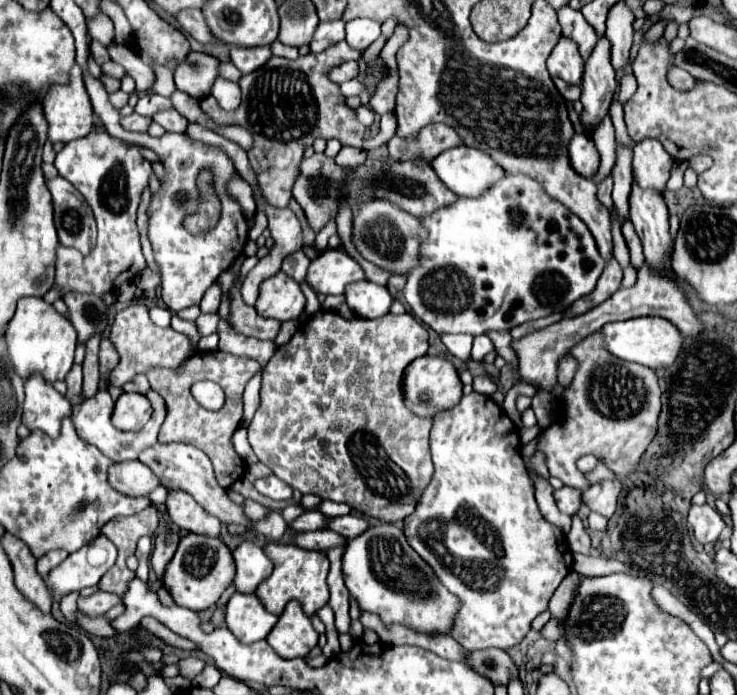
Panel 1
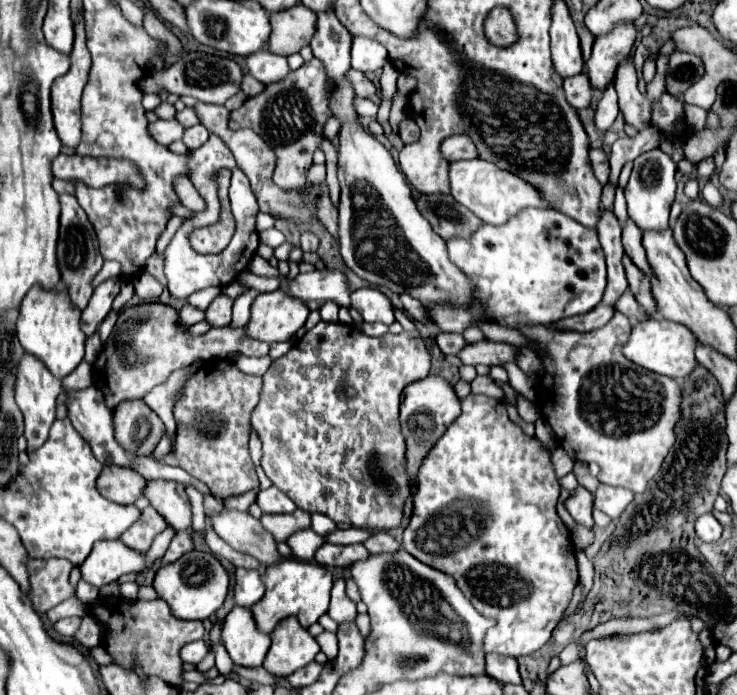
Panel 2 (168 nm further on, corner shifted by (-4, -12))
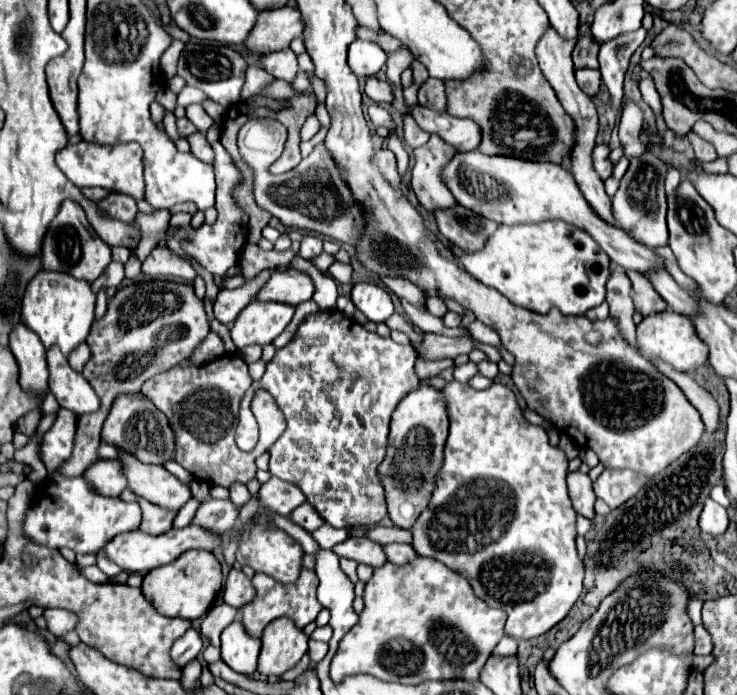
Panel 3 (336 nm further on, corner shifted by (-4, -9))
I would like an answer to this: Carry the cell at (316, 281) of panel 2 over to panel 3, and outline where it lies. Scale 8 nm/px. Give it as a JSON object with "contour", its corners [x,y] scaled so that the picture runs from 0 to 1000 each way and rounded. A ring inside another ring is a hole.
{"contour":[[[388,387],[388,390],[372,390],[366,396],[366,401],[355,410],[353,422],[347,422],[347,433],[404,439],[410,433],[423,430],[423,422],[426,422],[426,407],[415,393],[407,393],[402,387]]]}

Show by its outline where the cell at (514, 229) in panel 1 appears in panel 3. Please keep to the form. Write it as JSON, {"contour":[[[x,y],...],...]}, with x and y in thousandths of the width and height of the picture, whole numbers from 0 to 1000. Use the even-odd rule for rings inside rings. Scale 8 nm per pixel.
{"contour":[[[738,318],[725,324],[692,324],[692,327],[678,324],[654,361],[638,364],[627,361],[619,353],[611,353],[611,358],[630,378],[632,390],[638,390],[640,399],[646,399],[662,413],[676,416],[684,427],[689,427],[692,436],[735,453],[744,450],[749,442],[757,442],[757,447],[765,453],[792,453],[798,445],[814,439],[822,424],[822,404],[828,399],[825,367],[795,332],[771,324],[765,318]]]}

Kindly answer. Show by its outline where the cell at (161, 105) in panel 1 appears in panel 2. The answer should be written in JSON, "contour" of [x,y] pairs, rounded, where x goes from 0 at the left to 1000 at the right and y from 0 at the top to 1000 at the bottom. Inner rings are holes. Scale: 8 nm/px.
{"contour":[[[250,155],[247,161],[242,161],[242,164],[239,164],[239,173],[242,173],[244,178],[250,178],[250,184],[255,184],[255,181],[263,181],[263,178],[269,178],[266,161],[263,161],[261,155]]]}

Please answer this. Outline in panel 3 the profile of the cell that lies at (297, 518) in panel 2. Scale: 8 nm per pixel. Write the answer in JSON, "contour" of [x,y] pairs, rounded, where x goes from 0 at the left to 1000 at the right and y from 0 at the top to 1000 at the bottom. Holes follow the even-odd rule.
{"contour":[[[410,724],[404,732],[396,735],[396,750],[410,755],[415,764],[429,764],[431,758],[440,755],[440,747],[429,738],[429,732],[423,732],[423,727],[418,724]]]}

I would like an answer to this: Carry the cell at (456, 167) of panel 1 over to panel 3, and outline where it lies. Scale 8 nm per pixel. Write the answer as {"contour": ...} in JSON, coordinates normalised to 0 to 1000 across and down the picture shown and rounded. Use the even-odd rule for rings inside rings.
{"contour":[[[643,214],[640,220],[619,220],[608,232],[608,237],[602,237],[600,260],[608,266],[611,278],[624,295],[640,301],[643,306],[665,312],[673,321],[700,324],[760,315],[782,324],[784,329],[792,329],[825,364],[828,376],[847,387],[858,387],[871,396],[882,396],[890,387],[904,387],[901,373],[890,361],[863,350],[841,327],[814,318],[814,312],[803,306],[798,289],[792,289],[792,281],[787,281],[776,249],[763,237],[744,232],[706,232],[703,226],[657,223]]]}

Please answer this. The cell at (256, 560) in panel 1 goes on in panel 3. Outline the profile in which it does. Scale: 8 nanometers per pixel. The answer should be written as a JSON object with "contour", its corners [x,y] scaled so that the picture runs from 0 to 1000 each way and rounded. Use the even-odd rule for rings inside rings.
{"contour":[[[315,819],[309,833],[307,833],[307,842],[304,842],[304,850],[301,850],[301,859],[304,859],[304,868],[307,871],[315,871],[320,876],[326,876],[328,871],[339,868],[345,862],[347,850],[339,839],[339,833],[328,824],[328,822],[320,822]]]}

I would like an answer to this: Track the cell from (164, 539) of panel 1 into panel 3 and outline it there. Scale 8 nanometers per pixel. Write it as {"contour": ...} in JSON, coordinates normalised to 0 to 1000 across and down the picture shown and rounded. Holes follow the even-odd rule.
{"contour":[[[280,718],[271,727],[261,753],[280,758],[290,767],[307,767],[318,758],[323,738],[326,738],[326,729],[318,727],[312,718]]]}

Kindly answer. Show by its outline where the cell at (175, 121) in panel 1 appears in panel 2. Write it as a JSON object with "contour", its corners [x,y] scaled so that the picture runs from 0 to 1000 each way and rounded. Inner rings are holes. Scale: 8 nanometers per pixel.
{"contour":[[[266,178],[266,181],[250,187],[247,204],[255,210],[255,216],[266,216],[266,213],[271,213],[282,201],[282,196],[285,196],[282,187],[274,184],[274,178]]]}

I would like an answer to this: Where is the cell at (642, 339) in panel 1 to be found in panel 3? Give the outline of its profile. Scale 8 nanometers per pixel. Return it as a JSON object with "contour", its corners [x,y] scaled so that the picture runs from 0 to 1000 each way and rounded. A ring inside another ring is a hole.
{"contour":[[[909,445],[874,456],[863,471],[863,488],[874,511],[896,514],[904,522],[909,522],[915,531],[928,537],[942,534],[961,519],[961,496],[955,496],[955,491],[944,485],[944,473],[939,473],[939,462],[934,462],[931,453],[915,450]]]}

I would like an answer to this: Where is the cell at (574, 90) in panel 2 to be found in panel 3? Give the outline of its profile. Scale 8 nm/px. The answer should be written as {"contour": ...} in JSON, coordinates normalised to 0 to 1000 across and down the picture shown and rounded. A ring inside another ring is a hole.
{"contour":[[[784,99],[782,117],[784,117],[787,128],[801,140],[806,140],[814,128],[814,105],[809,99]]]}

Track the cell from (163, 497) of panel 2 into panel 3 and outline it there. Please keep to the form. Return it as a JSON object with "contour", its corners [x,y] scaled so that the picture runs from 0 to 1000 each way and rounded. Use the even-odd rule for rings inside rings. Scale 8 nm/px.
{"contour":[[[163,652],[160,663],[166,666],[166,678],[171,683],[174,701],[187,715],[201,718],[204,724],[242,735],[261,715],[258,701],[244,695],[220,669],[190,666],[176,652]]]}

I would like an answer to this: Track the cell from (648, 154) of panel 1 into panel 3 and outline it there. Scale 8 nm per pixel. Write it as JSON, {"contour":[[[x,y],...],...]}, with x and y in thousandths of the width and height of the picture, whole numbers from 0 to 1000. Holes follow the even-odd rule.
{"contour":[[[885,220],[855,229],[855,240],[841,260],[836,281],[830,283],[830,309],[833,309],[836,321],[849,335],[855,335],[866,350],[874,350],[877,355],[885,355],[885,358],[901,355],[906,350],[901,255],[904,255],[904,240]]]}

